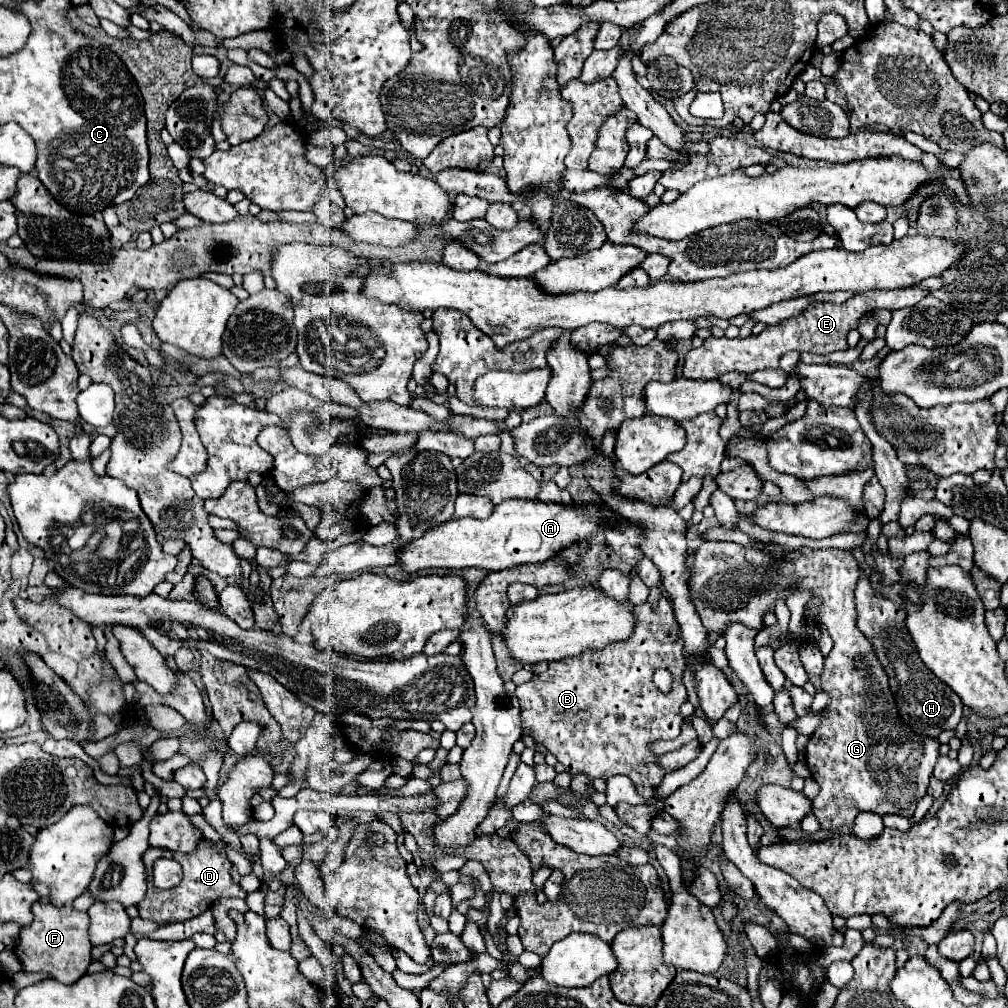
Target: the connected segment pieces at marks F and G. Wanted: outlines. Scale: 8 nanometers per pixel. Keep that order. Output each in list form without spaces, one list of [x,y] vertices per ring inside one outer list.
[[[36,902],[32,906],[34,922],[30,926],[24,926],[20,932],[20,940],[16,946],[16,952],[22,960],[22,966],[26,972],[48,972],[52,978],[56,978],[62,984],[74,984],[78,978],[82,978],[90,964],[90,938],[88,938],[88,926],[90,918],[86,912],[78,912],[74,908],[58,908],[54,904],[42,904]]]
[[[734,542],[702,544],[692,562],[694,574],[690,578],[690,592],[694,606],[708,632],[724,634],[730,622],[762,628],[762,616],[766,610],[774,608],[778,596],[790,596],[798,588],[812,588],[814,596],[822,598],[816,620],[834,640],[834,648],[824,658],[820,676],[820,688],[830,696],[830,702],[806,746],[808,770],[820,784],[818,796],[812,800],[814,816],[822,830],[850,828],[860,812],[912,818],[918,800],[928,790],[932,768],[940,756],[940,742],[906,730],[898,708],[894,708],[888,674],[882,670],[872,642],[856,626],[854,586],[860,578],[860,568],[850,550],[838,548],[802,548],[790,550],[786,556],[786,560],[776,562],[770,550],[746,548]]]

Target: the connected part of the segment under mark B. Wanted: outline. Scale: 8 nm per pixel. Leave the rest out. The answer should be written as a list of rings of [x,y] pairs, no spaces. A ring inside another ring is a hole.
[[[660,598],[656,608],[650,608],[648,604],[640,604],[636,608],[638,626],[630,640],[610,644],[598,652],[586,652],[576,658],[550,662],[544,674],[516,686],[516,696],[520,700],[524,732],[530,734],[534,742],[544,744],[572,776],[584,772],[592,778],[606,780],[614,774],[626,774],[634,782],[642,798],[652,798],[656,786],[666,774],[684,768],[700,754],[700,742],[690,742],[688,746],[662,756],[650,752],[652,742],[672,740],[680,734],[680,706],[686,702],[686,686],[682,682],[686,664],[682,658],[682,638],[678,636],[680,630],[672,610],[672,602],[668,598]],[[658,668],[666,668],[672,674],[672,690],[668,694],[662,694],[652,682],[652,672]]]

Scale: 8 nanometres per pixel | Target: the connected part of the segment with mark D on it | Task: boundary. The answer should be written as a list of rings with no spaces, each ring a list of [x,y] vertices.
[[[202,840],[194,854],[180,854],[180,852],[172,854],[172,858],[176,862],[180,862],[182,870],[184,870],[184,878],[182,878],[180,886],[176,886],[172,890],[158,890],[156,886],[152,886],[152,864],[156,858],[160,858],[160,848],[148,848],[144,854],[144,866],[146,866],[146,874],[148,874],[148,892],[146,892],[144,900],[138,904],[140,918],[146,918],[146,920],[152,920],[158,924],[170,924],[170,922],[182,922],[182,920],[194,918],[194,916],[206,912],[214,900],[224,898],[226,892],[230,890],[230,886],[234,884],[234,880],[230,876],[230,868],[232,868],[230,860],[210,840]]]

